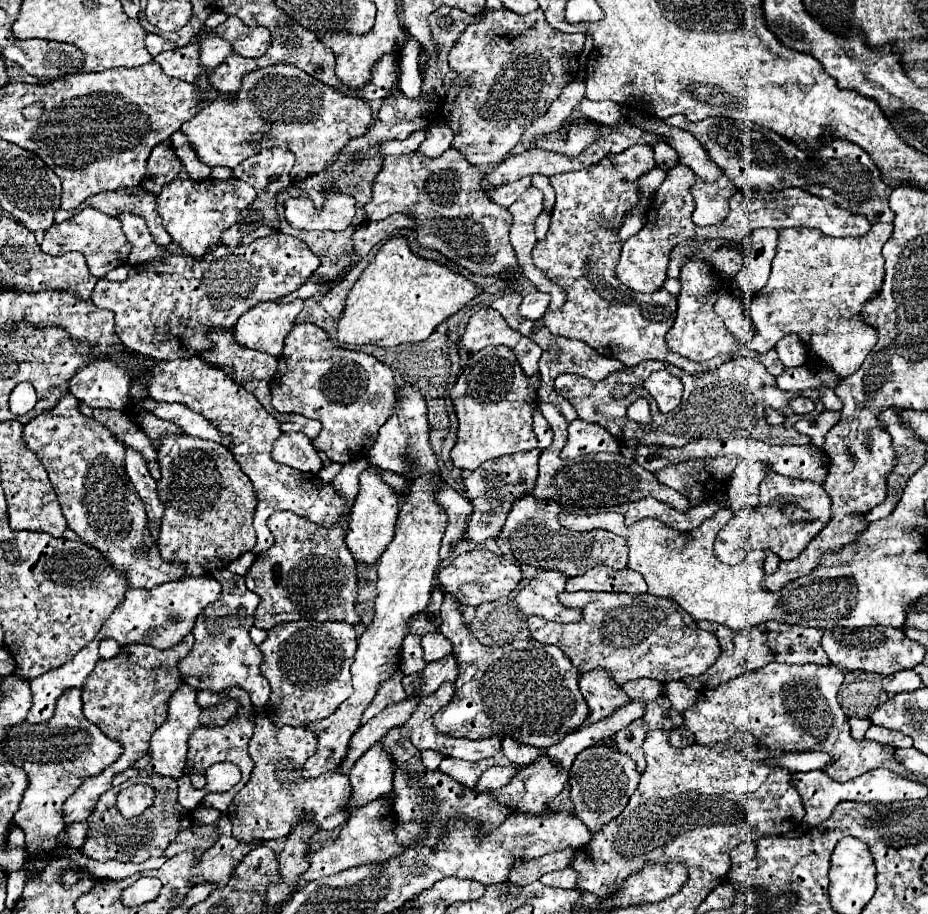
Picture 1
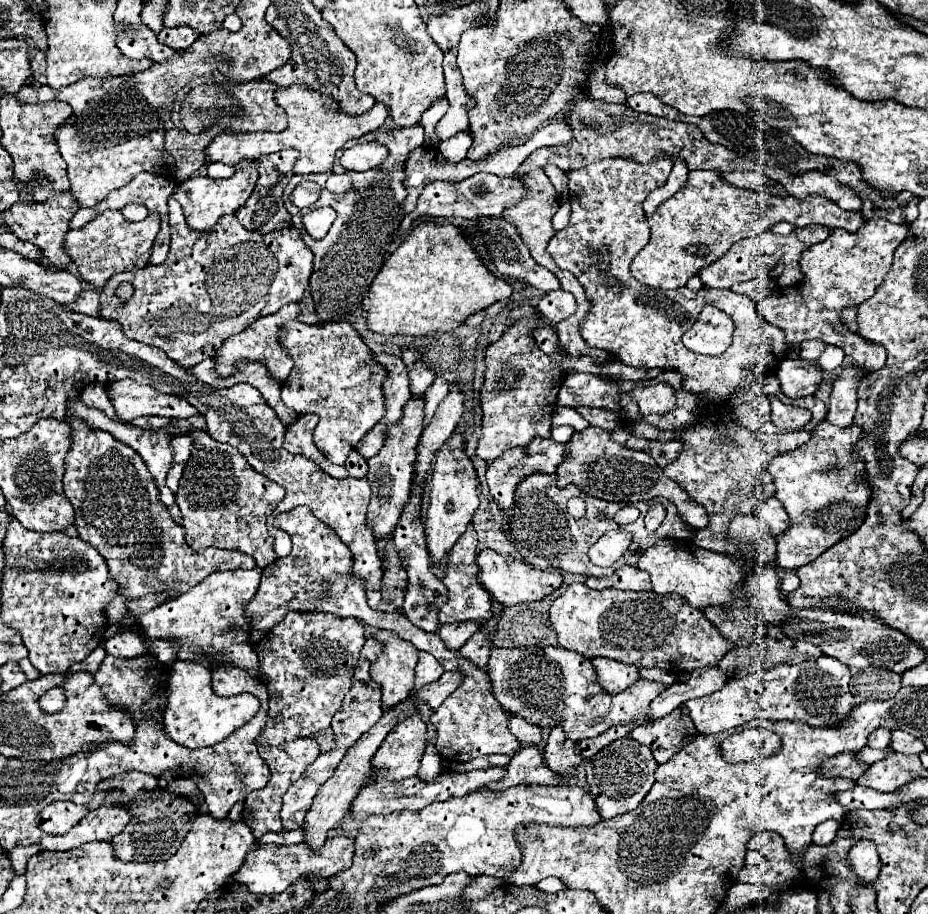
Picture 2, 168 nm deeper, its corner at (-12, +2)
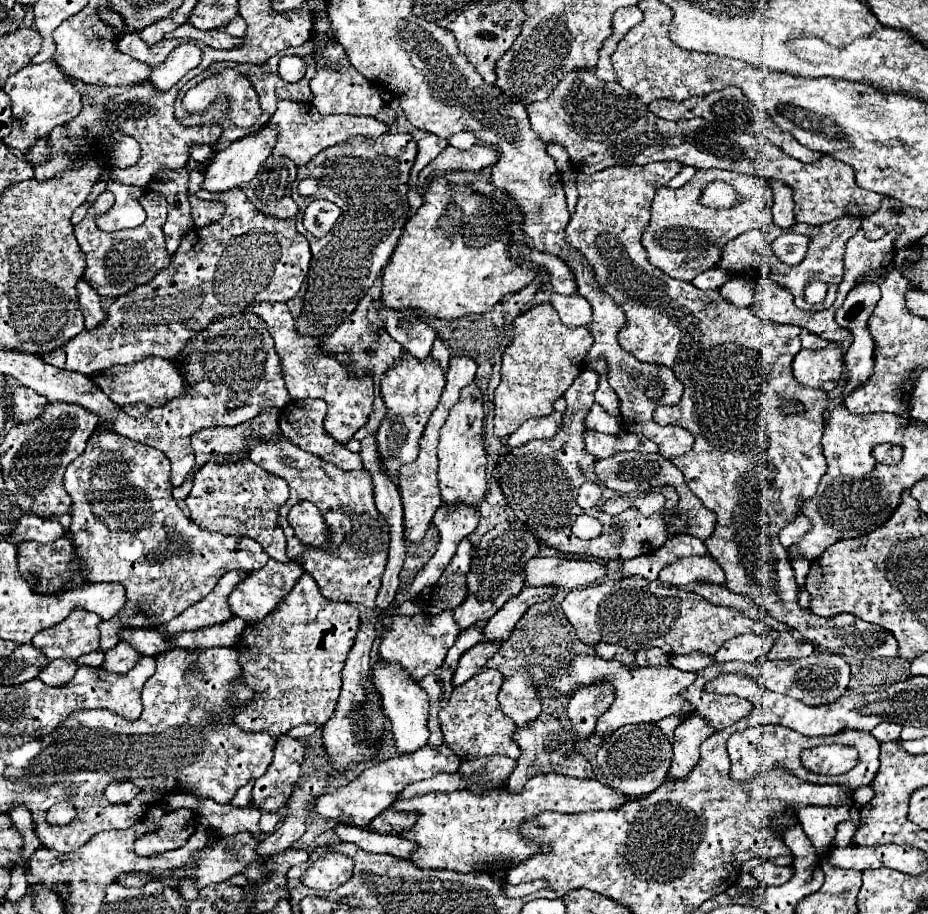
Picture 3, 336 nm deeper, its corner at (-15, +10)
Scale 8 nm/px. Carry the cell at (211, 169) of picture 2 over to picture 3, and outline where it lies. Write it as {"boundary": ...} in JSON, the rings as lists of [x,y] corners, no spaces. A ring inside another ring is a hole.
{"boundary":[[[192,144],[190,156],[192,156],[196,162],[204,162],[204,160],[210,156],[210,146],[208,146],[208,144]]]}

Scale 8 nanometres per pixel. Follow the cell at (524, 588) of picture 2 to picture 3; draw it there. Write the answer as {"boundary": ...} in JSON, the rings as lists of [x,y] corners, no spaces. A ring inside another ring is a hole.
{"boundary":[[[532,558],[526,566],[526,586],[558,586],[584,588],[608,574],[600,560],[570,560],[570,558]]]}

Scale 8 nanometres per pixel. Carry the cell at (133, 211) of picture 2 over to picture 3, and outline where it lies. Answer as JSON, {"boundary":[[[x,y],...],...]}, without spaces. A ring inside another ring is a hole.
{"boundary":[[[106,178],[106,188],[116,196],[116,204],[110,212],[98,218],[100,230],[126,230],[144,224],[146,214],[138,202],[138,198],[142,196],[142,188],[126,186],[110,178]]]}

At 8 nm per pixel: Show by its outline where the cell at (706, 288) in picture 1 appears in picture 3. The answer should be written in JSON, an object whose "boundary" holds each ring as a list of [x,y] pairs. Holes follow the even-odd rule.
{"boundary":[[[830,342],[824,350],[800,350],[794,358],[794,378],[812,388],[834,390],[844,374],[844,348],[838,342]]]}

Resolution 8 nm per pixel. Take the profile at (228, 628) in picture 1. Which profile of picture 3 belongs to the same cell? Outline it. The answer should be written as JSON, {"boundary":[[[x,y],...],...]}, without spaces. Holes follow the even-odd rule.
{"boundary":[[[232,570],[232,572],[224,574],[208,596],[204,596],[194,606],[186,608],[180,616],[172,618],[168,624],[160,626],[158,630],[166,632],[166,634],[192,632],[192,630],[200,630],[204,626],[212,626],[216,622],[220,624],[220,622],[230,620],[232,612],[230,612],[230,606],[228,606],[228,594],[246,576],[248,576],[248,572],[242,572],[242,570]]]}

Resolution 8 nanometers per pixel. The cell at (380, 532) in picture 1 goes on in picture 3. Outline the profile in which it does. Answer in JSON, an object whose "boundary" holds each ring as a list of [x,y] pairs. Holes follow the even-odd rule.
{"boundary":[[[408,352],[396,358],[396,364],[390,366],[382,376],[380,390],[388,412],[386,420],[378,428],[376,440],[382,464],[394,482],[398,478],[398,468],[406,462],[412,462],[418,456],[418,442],[422,438],[422,432],[426,428],[432,410],[438,406],[444,386],[446,386],[446,376],[438,360],[428,356],[424,358],[424,362],[420,362],[418,358],[412,358],[412,354]]]}

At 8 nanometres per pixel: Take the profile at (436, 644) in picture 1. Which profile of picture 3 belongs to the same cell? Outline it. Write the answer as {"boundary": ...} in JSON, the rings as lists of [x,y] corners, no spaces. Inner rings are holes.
{"boundary":[[[508,520],[504,522],[504,526],[490,530],[474,550],[472,566],[466,578],[470,594],[464,604],[454,610],[454,620],[460,628],[468,628],[480,620],[490,620],[512,596],[516,596],[524,588],[524,562],[538,556],[540,542],[522,522],[516,522],[516,528],[510,524],[514,522]]]}

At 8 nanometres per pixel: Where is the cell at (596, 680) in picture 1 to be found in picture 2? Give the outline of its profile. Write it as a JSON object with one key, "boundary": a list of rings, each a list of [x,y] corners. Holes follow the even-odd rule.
{"boundary":[[[593,658],[591,664],[595,666],[597,682],[609,694],[619,694],[621,690],[627,690],[629,686],[633,686],[639,680],[635,666],[629,666],[617,660],[609,660],[609,658]]]}

